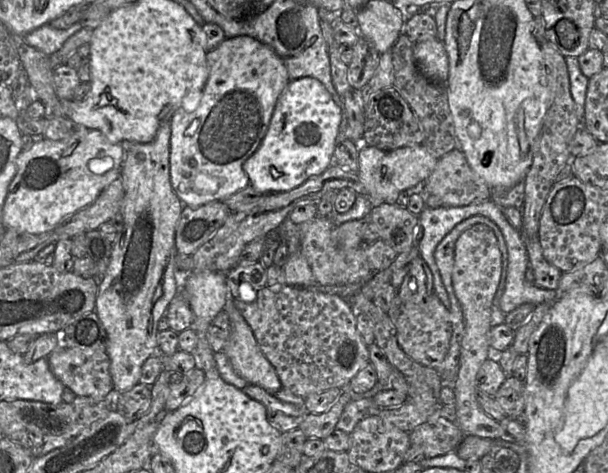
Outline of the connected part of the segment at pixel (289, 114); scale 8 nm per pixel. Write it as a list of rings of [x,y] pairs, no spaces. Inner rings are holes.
[[[311,77],[291,80],[278,98],[267,133],[260,146],[243,163],[243,170],[250,180],[250,186],[262,195],[282,193],[299,187],[311,177],[321,175],[333,163],[341,119],[341,108],[319,80]]]

